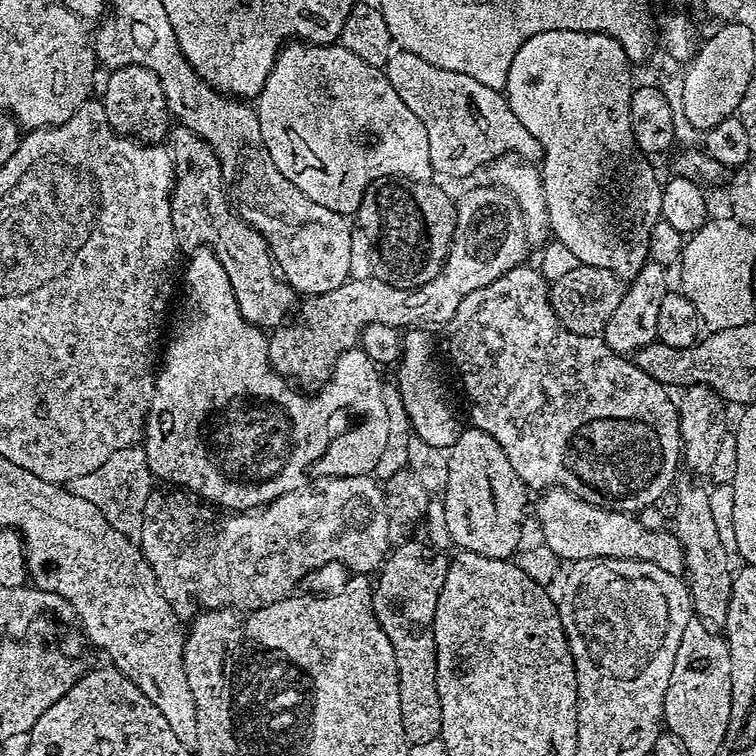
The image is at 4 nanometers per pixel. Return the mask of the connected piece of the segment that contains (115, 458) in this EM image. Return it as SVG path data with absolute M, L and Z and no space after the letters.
M133 446L110 454L110 458L106 458L98 470L90 470L90 474L82 474L82 478L74 478L70 491L78 494L78 498L86 498L86 502L98 506L98 510L102 510L102 518L106 518L114 530L139 538L142 534L142 510L153 487L154 477L148 469L143 447Z

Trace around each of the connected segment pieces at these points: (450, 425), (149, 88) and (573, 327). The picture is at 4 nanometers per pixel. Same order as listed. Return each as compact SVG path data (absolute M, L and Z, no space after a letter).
M412 326L403 333L402 351L398 361L400 373L394 376L396 384L401 390L402 402L405 403L406 414L409 415L411 431L418 438L428 442L431 446L443 450L451 449L461 434L462 423L456 417L456 408L448 397L448 388L432 361L432 336L423 332L420 326Z
M133 64L111 69L107 75L104 93L98 96L106 110L106 122L110 122L117 136L127 136L142 144L160 144L170 132L170 113L158 77L148 68Z
M577 263L574 268L551 281L548 297L554 314L558 314L558 322L562 322L566 330L579 336L598 336L603 333L606 322L610 322L610 315L618 310L625 287L625 283L612 271Z

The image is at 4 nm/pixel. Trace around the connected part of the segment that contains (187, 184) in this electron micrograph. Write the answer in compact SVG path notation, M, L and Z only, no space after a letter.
M173 127L171 140L170 151L176 178L172 182L170 218L174 222L179 247L199 250L207 246L215 251L226 270L226 276L230 278L238 310L251 324L271 330L285 323L289 315L287 312L294 308L294 289L291 283L285 282L278 275L277 265L268 251L264 235L251 228L236 213L229 189L222 178L222 166L214 150L188 128Z

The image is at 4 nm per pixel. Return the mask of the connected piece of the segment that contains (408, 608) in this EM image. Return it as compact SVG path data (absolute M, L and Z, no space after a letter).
M413 538L389 551L372 590L378 626L390 638L398 662L398 702L402 702L402 730L409 745L439 740L442 730L442 702L438 702L436 689L434 610L438 610L438 594L442 594L442 582L446 582L449 557L418 541Z

